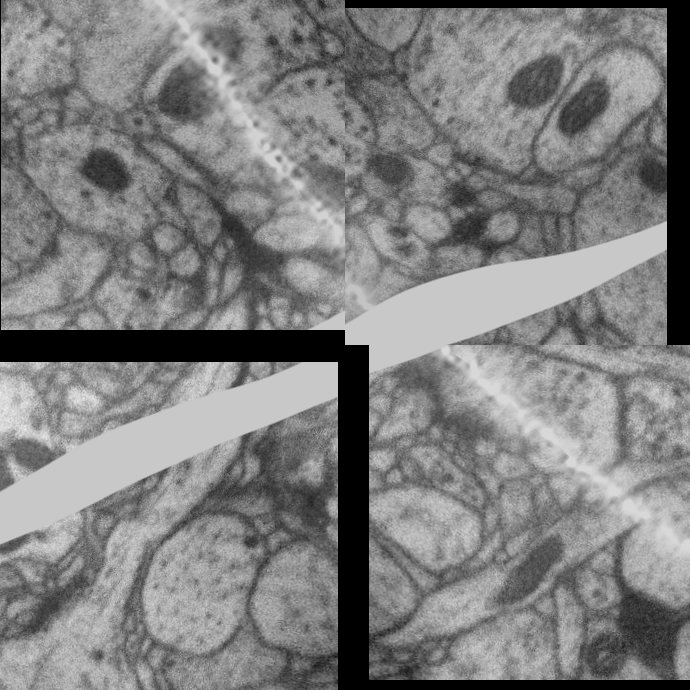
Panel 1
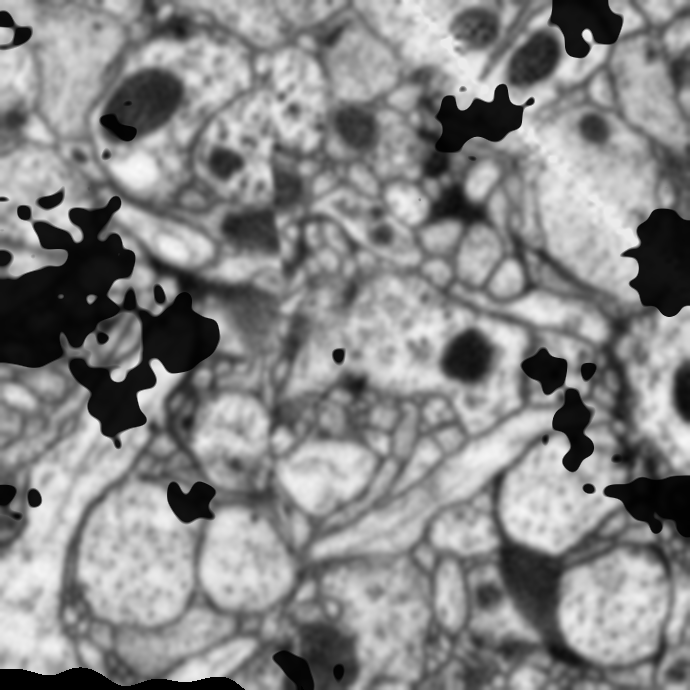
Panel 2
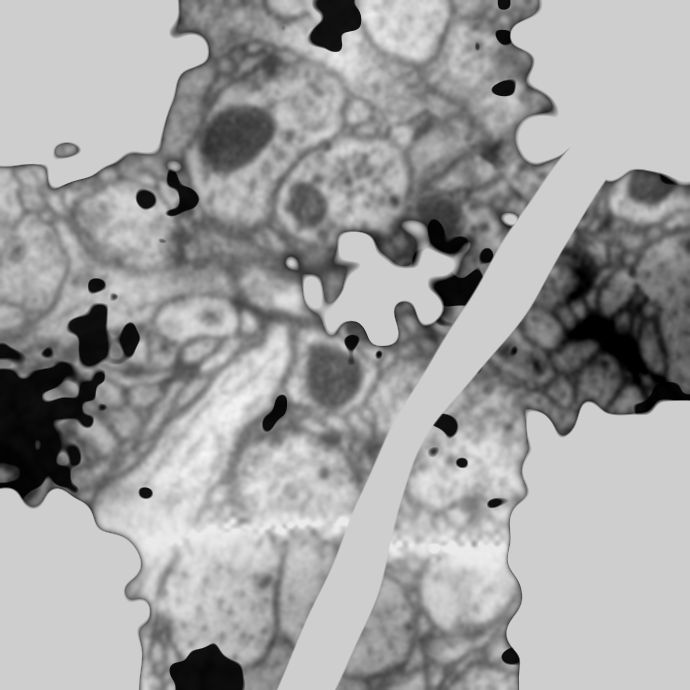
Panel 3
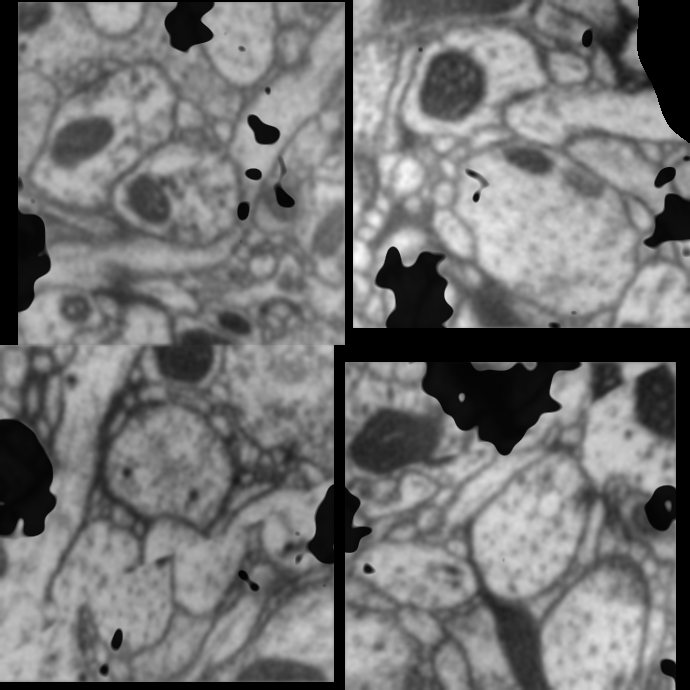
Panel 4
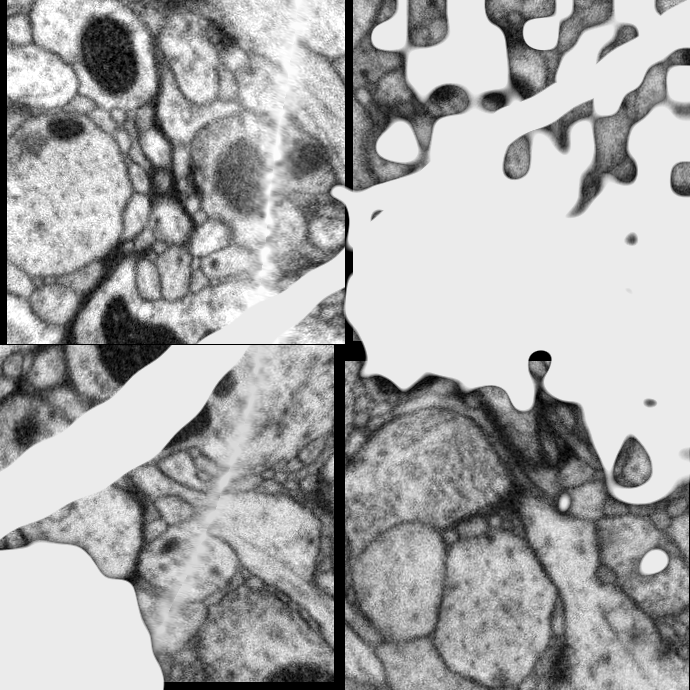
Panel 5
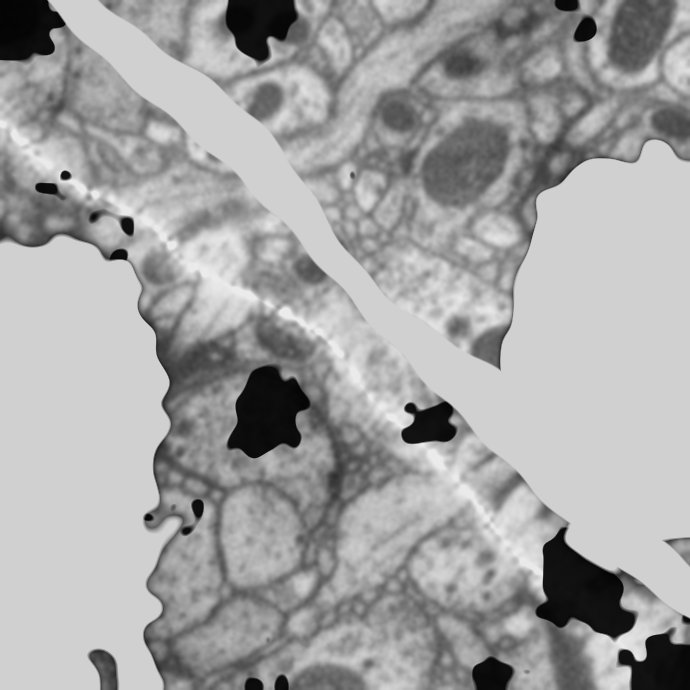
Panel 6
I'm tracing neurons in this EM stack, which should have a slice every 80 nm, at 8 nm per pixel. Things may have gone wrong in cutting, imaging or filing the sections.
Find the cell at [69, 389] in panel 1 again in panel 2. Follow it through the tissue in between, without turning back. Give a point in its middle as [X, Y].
[16, 393]

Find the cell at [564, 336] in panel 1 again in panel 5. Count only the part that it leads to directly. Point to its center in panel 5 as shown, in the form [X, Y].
[147, 279]

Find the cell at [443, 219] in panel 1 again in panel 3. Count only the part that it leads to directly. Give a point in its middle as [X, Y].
[539, 324]

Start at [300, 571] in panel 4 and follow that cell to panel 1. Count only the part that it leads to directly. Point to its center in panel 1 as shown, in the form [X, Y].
[434, 528]

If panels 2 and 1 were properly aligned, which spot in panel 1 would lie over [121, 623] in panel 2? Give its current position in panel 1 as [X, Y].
[175, 652]

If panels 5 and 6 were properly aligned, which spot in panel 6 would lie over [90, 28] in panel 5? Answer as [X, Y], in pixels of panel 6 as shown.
[658, 10]

